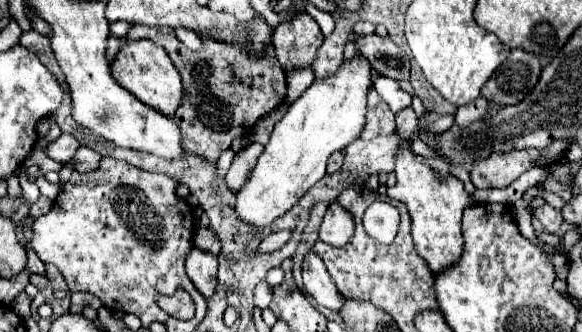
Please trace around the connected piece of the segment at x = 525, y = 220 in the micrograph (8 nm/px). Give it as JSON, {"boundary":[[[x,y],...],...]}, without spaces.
{"boundary":[[[544,184],[536,186],[536,190],[524,192],[524,196],[518,200],[518,204],[514,204],[514,216],[516,216],[522,236],[528,238],[536,248],[540,248],[544,252],[544,242],[536,236],[536,232],[532,228],[532,202],[534,202],[534,198],[538,198],[542,194],[544,194]]]}

